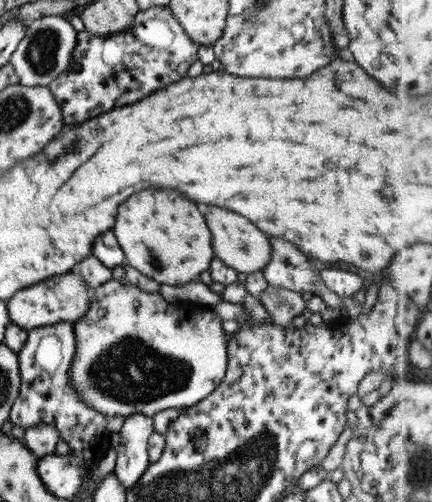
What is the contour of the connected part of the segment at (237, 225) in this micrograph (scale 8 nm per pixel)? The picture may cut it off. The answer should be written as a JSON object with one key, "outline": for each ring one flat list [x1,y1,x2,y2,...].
{"outline":[[204,206,204,218,206,224,212,232,212,248,214,248,213,257,226,263,226,266,235,271,244,274,262,271,263,268,272,259,272,246,270,246,270,237,252,222,248,222,244,216,238,216,234,212,228,212,224,208,216,206]]}

